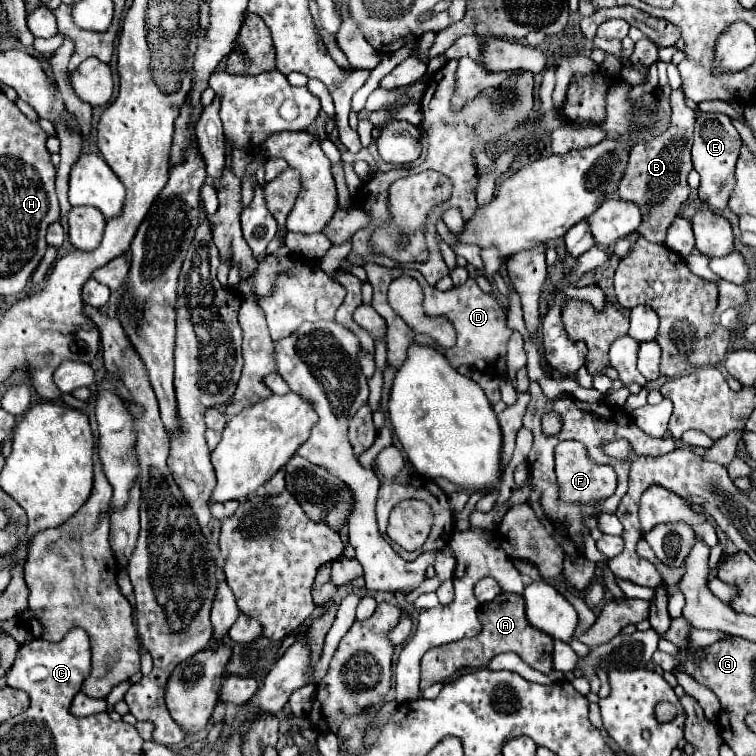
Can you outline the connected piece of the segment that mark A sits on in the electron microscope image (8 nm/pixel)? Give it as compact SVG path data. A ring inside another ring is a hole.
M502 592L496 600L492 600L490 604L484 604L480 608L480 622L482 622L482 632L478 636L474 636L470 640L464 638L458 642L450 642L450 644L432 648L424 654L422 680L420 680L422 690L432 686L434 682L444 682L460 668L484 668L496 654L502 654L502 652L516 652L528 666L532 666L538 672L548 674L552 670L554 640L548 634L544 634L528 624L526 614L524 614L522 596Z

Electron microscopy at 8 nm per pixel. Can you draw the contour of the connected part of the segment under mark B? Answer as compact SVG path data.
M682 86L672 90L670 94L672 104L672 124L666 132L658 134L654 140L648 138L644 142L638 142L630 152L628 170L620 182L620 198L636 202L644 212L644 224L638 228L638 234L652 242L664 242L666 230L672 224L672 220L678 216L682 202L690 194L688 186L688 174L694 168L692 156L690 156L690 136L694 130L696 114L686 104L686 96Z

